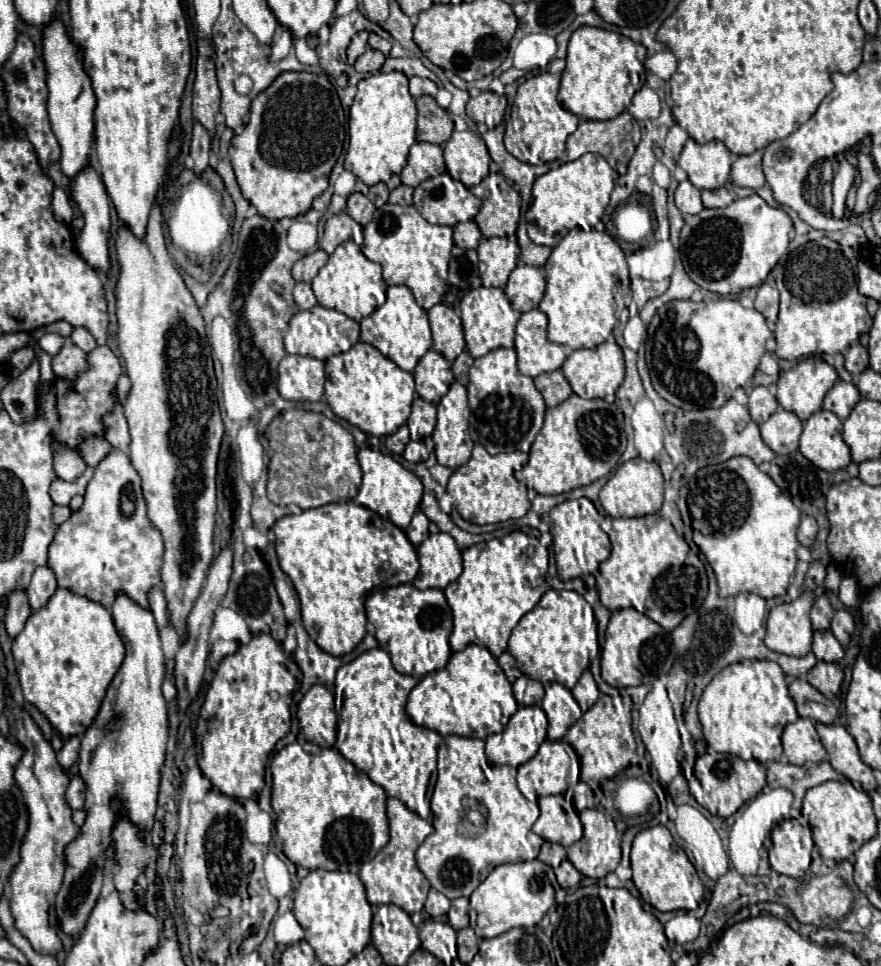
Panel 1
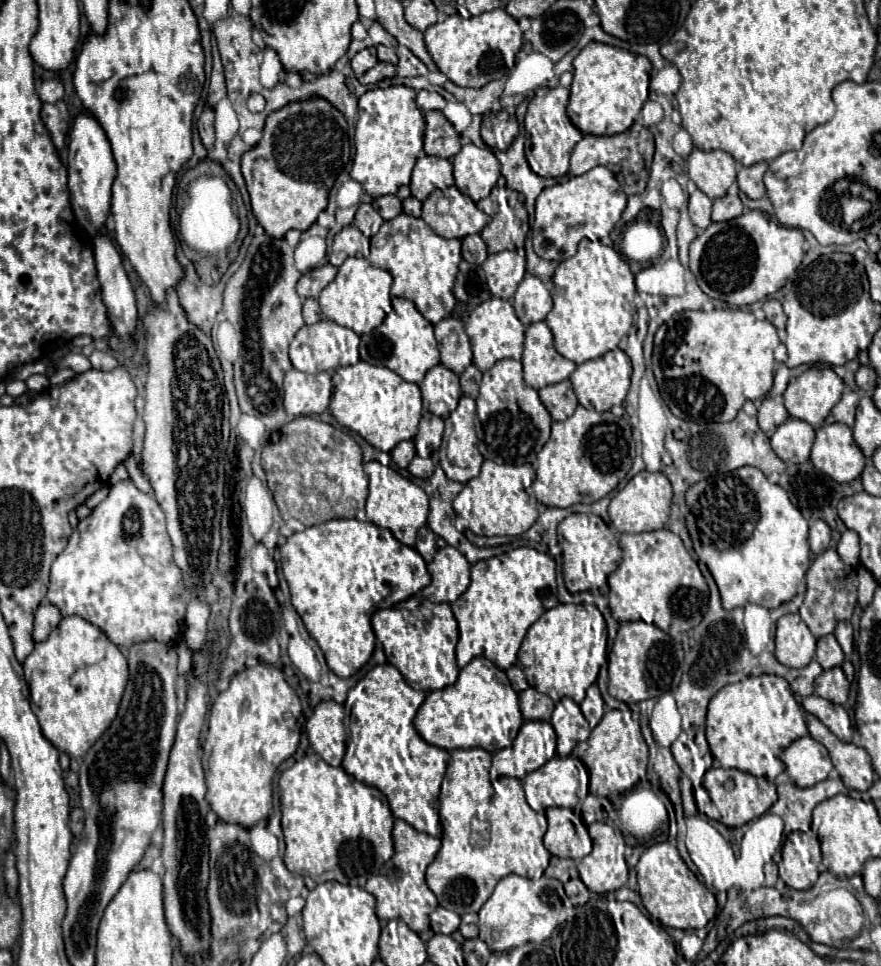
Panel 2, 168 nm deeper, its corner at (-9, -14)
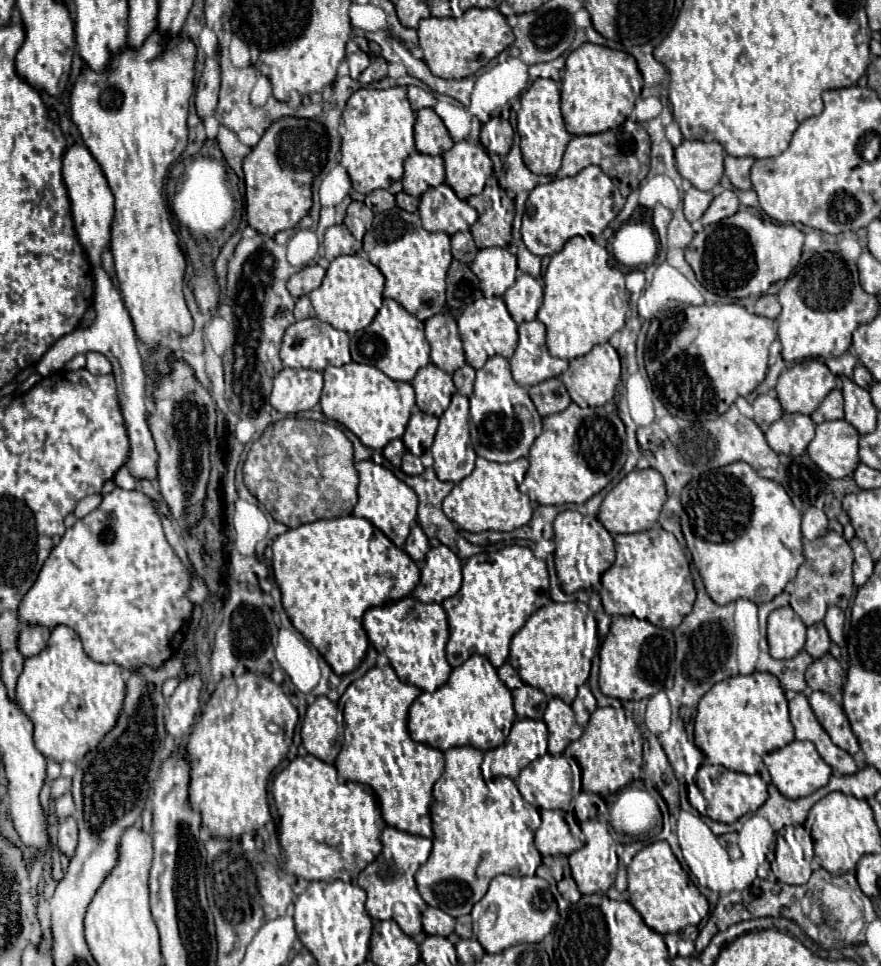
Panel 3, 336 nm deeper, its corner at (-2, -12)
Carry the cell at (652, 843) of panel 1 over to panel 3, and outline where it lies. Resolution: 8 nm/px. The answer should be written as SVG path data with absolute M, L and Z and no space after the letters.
M666 841L652 843L634 855L628 865L628 893L632 907L642 915L646 925L662 935L678 933L688 925L698 925L700 919L710 914L708 900L690 881Z

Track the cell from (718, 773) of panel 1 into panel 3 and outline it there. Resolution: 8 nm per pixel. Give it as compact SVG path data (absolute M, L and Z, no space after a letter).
M704 763L696 773L696 785L708 803L708 817L720 823L734 823L742 815L754 813L768 799L768 785L758 775L728 771L722 765Z

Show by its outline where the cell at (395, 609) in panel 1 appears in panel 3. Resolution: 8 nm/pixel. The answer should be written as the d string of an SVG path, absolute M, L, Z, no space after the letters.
M404 597L388 607L368 609L364 615L364 629L376 651L384 653L390 659L390 665L400 681L422 691L436 691L448 681L452 667L446 661L448 621L442 605Z

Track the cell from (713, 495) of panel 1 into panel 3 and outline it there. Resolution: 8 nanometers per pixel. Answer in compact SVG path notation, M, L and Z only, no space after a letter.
M730 463L692 479L682 489L682 509L688 519L688 523L682 523L682 531L688 539L692 561L704 579L708 595L718 605L736 599L750 599L756 605L768 603L784 591L786 583L796 577L798 567L804 563L800 511L792 505L780 483L760 477L748 463Z

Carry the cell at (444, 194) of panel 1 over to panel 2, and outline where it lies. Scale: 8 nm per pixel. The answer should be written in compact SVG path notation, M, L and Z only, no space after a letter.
M445 187L431 193L427 201L423 201L421 217L437 235L445 239L463 239L471 233L481 233L481 229L491 221L489 215L485 215L455 187Z

